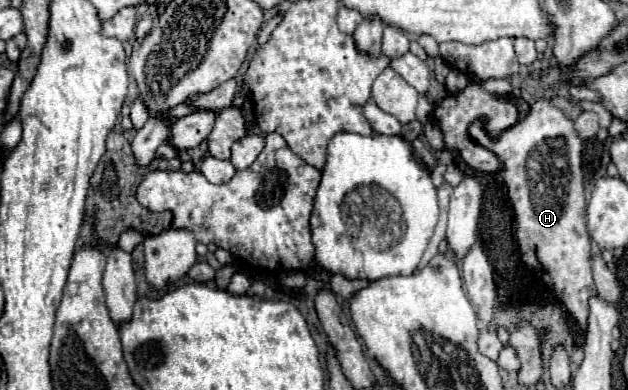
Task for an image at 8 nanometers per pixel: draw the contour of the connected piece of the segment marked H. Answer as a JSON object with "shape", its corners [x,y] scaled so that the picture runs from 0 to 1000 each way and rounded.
{"shape":[[[858,256],[849,267],[836,308],[801,333],[788,359],[769,318],[766,303],[756,308],[747,344],[801,421],[801,462],[823,559],[830,667],[877,733],[919,836],[932,846],[935,774],[941,754],[951,754],[951,738],[941,703],[941,610],[932,585],[932,482],[925,436],[928,364],[916,344],[912,308],[877,272],[874,256]]]}

